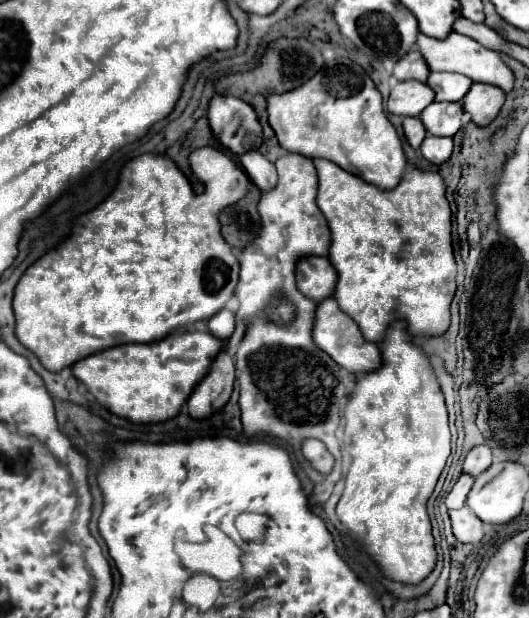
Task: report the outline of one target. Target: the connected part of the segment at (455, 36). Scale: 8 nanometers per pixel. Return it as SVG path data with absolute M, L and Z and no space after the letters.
M450 32L444 40L438 40L438 38L430 38L430 36L420 34L416 40L416 50L422 54L430 72L444 72L444 70L448 70L448 72L460 70L462 72L464 70L462 74L472 78L474 82L492 84L492 86L502 88L504 92L512 90L512 70L502 62L500 54L490 48L484 48L482 44L478 44L476 40L472 40L468 36L462 36L458 32Z

